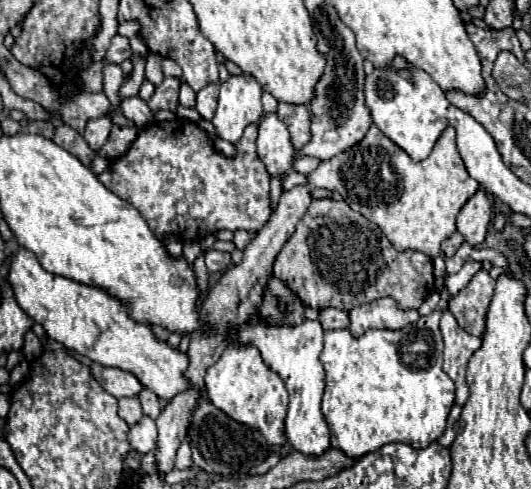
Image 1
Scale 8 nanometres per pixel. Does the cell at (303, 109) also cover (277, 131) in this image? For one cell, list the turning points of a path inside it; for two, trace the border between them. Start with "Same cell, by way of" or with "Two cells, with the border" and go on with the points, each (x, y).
Two cells, with the border (276, 113), (279, 120), (289, 129), (293, 146), (298, 153)

